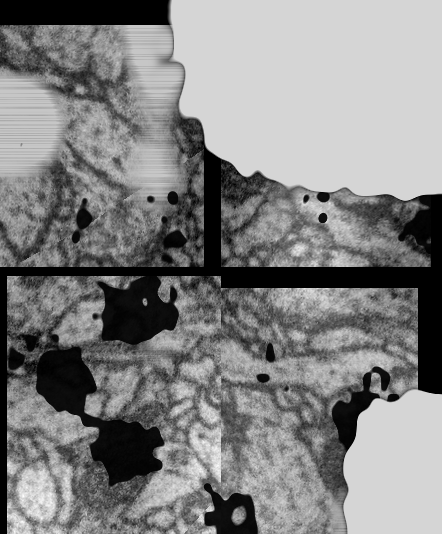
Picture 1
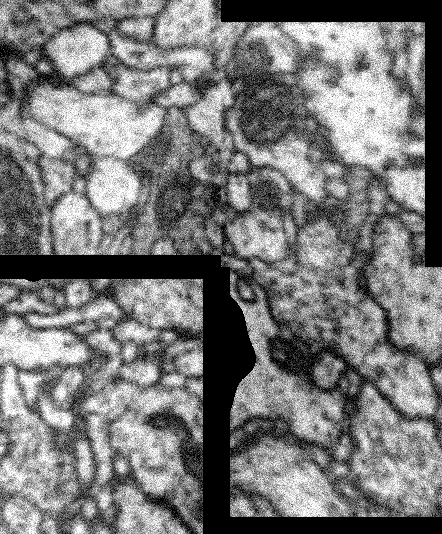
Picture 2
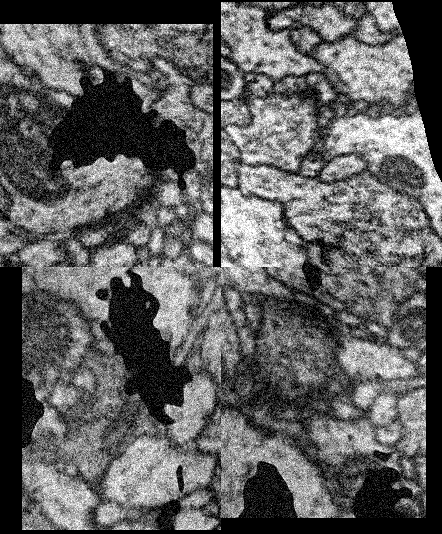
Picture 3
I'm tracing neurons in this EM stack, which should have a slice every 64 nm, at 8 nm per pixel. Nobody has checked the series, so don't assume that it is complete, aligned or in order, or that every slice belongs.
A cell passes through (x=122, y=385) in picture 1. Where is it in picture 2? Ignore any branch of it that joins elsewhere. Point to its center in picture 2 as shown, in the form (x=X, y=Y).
(x=139, y=86)

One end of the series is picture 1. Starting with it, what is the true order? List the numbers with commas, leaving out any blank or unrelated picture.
1, 2, 3

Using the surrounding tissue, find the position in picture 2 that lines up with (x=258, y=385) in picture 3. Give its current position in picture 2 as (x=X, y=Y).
(x=364, y=218)

